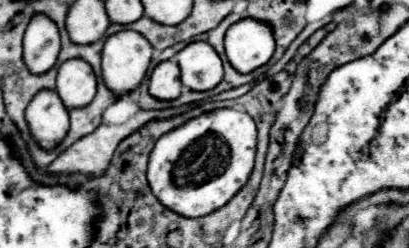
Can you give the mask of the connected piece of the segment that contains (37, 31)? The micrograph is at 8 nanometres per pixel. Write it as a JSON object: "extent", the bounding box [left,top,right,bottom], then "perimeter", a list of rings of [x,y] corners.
{"extent":[24,16,60,74],"perimeter":[[[34,16],[24,34],[24,64],[32,74],[48,72],[60,52],[60,34],[48,16]]]}

